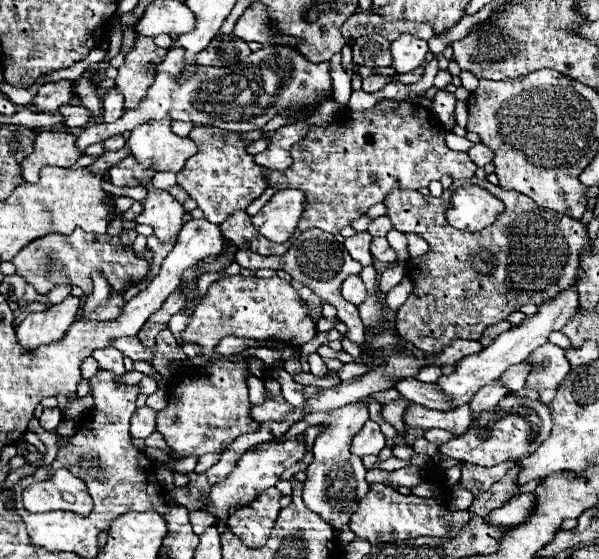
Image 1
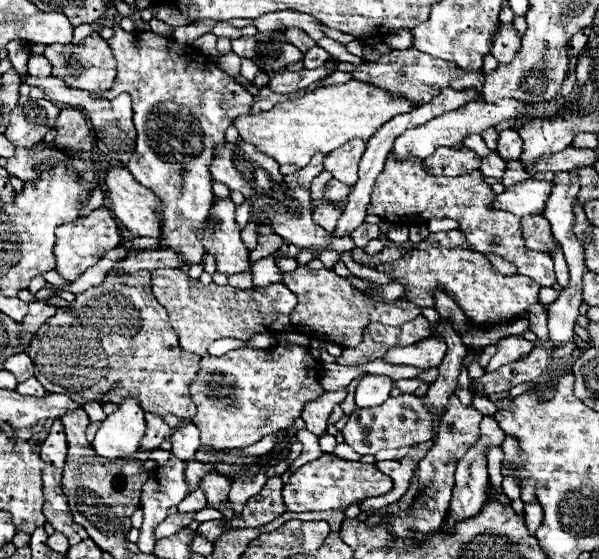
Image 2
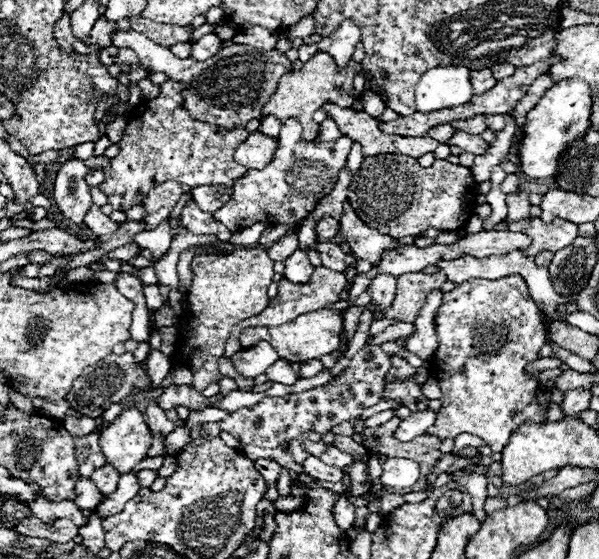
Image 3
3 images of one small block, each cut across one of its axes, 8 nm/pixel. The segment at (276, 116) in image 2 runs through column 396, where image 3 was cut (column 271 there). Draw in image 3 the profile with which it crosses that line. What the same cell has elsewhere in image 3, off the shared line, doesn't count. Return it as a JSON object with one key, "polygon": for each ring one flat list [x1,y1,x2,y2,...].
{"polygon":[[316,52,300,70,292,70,284,78,280,78,276,92,272,94,270,102,262,110,262,116,278,116,282,122,288,120,290,116,294,116,300,120,300,124,304,128,304,138,316,140,320,134,320,124,316,124,312,120,312,114,324,104,338,104,342,108,352,106,356,102,356,98,352,96,354,76,356,76,356,70,354,70,352,62,346,68,338,70,336,62,332,60,330,54]]}

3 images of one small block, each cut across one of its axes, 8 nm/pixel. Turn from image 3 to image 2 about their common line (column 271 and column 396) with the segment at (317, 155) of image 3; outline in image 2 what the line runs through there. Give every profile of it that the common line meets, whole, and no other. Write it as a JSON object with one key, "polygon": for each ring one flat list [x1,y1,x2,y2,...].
{"polygon":[[390,156,372,188,372,202,368,204,368,214,386,218,386,222,392,224,418,224,434,218,458,220,472,250,480,254,500,256,514,264,518,274,532,278,540,286,554,286,556,276,552,268,552,256,528,250,524,246,524,240,520,238,520,218,504,210,492,208,494,198,496,194,492,192,490,184,484,182,484,174,480,170,472,170,470,176,440,178,424,174,422,162,416,162,416,158,408,162,392,162]]}

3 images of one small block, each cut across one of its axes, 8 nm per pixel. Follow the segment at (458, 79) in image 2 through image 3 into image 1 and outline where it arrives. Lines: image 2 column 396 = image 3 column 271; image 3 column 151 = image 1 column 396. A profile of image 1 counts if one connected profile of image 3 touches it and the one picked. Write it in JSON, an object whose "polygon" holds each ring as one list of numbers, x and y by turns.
{"polygon":[[402,34,396,42,390,42,390,50,394,56,392,68,398,74,406,74,422,64,422,60,428,54,428,42,412,34]]}

